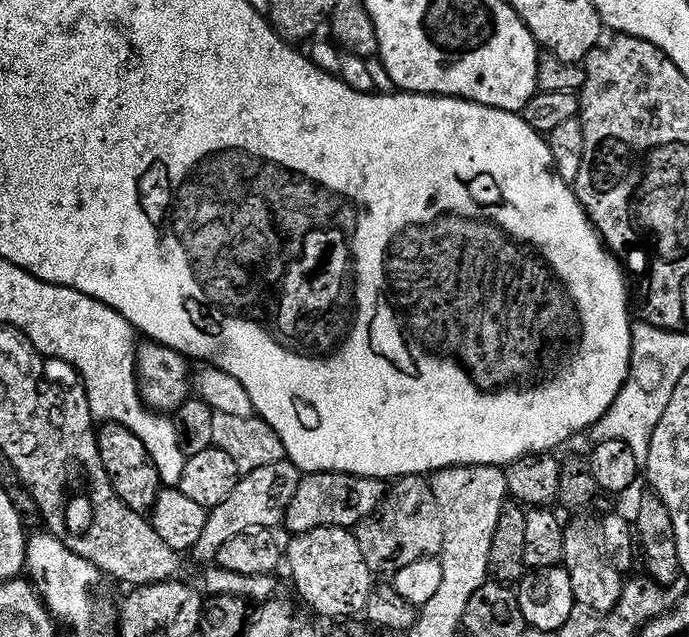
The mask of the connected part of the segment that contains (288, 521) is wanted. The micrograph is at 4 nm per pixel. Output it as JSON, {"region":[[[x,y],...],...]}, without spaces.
{"region":[[[309,472],[301,479],[298,491],[294,493],[294,502],[290,502],[290,506],[286,510],[283,527],[289,528],[289,533],[292,534],[309,532],[319,528],[355,530],[362,521],[370,518],[370,514],[374,514],[374,510],[378,510],[378,506],[388,494],[388,489],[389,485],[385,481],[369,476],[351,476],[345,472]]]}

